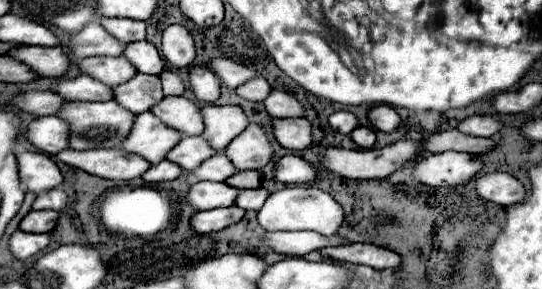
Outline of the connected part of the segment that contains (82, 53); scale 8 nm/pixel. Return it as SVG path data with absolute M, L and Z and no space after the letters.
M91 21L87 23L79 33L75 33L69 41L69 55L71 59L83 59L83 57L93 57L93 55L111 55L117 57L123 53L123 43L111 39L99 23Z

